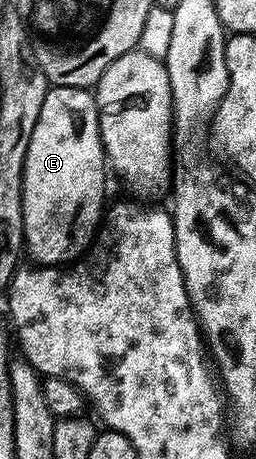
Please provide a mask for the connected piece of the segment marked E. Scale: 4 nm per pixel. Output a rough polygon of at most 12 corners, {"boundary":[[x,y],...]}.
{"boundary":[[50,86],[26,147],[24,250],[68,265],[103,223],[97,101]]}

